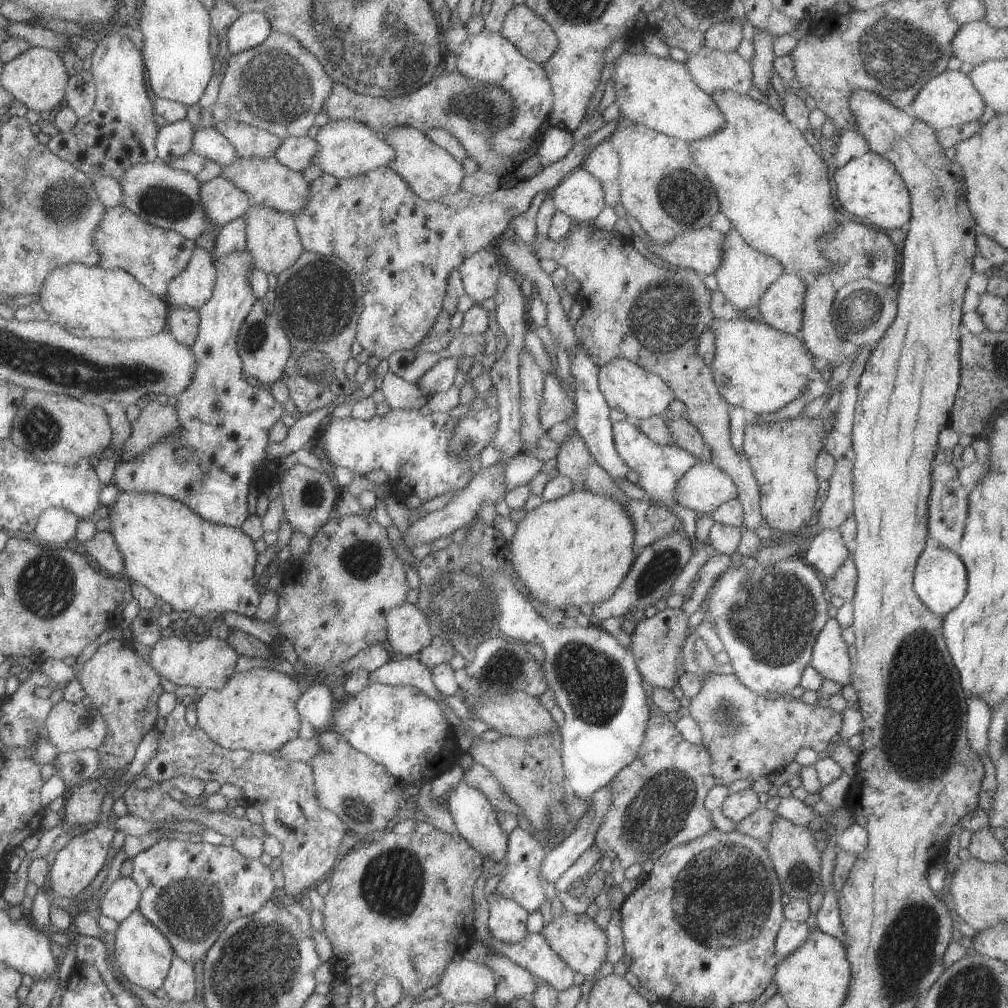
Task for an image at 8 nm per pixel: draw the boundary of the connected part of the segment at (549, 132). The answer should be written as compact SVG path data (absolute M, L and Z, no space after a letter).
M549 126L542 134L539 148L537 149L538 158L542 166L546 167L560 158L564 158L572 150L573 133L562 130L558 127Z

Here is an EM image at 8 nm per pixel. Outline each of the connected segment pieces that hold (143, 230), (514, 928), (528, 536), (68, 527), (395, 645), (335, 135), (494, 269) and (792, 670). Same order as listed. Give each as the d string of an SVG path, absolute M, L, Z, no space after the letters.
M124 205L106 208L100 226L92 236L94 248L100 253L99 265L108 270L122 269L131 274L152 294L165 297L168 284L182 273L194 254L196 244L176 231L148 224Z
M491 893L488 898L489 922L488 928L493 938L508 944L524 942L528 936L527 910L516 904L514 900L504 898L500 894Z
M572 490L555 501L544 501L528 511L516 524L516 532L509 544L515 578L532 600L540 600L563 611L568 606L606 602L624 582L634 564L634 524L618 500L610 496L592 494L589 490Z
M50 507L38 516L36 528L31 537L42 545L65 546L74 539L76 526L80 522L76 514L60 507Z
M406 601L386 614L387 647L395 653L418 656L423 648L430 646L433 637L426 614L416 605Z
M338 119L328 121L320 127L316 138L318 142L318 152L312 158L312 165L318 166L323 173L331 174L339 179L352 178L366 174L370 170L376 170L388 164L396 158L394 148L380 138L374 130L370 130L366 124L356 122L356 120Z
M494 248L475 252L457 268L464 292L476 303L495 296L498 290L503 263Z
M802 557L781 559L772 565L757 563L753 570L731 563L730 568L718 576L710 588L711 595L706 599L708 604L703 620L712 624L712 630L707 635L715 637L727 653L735 675L744 686L761 694L767 691L790 694L801 684L804 669L811 664L816 639L829 619L830 601L823 582L819 572Z

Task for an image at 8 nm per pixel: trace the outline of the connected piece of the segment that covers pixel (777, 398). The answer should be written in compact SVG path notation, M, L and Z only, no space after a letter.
M744 316L716 320L716 324L710 326L710 329L716 334L716 358L710 365L716 386L729 405L743 408L750 416L771 414L784 408L792 400L804 394L809 395L808 386L812 378L827 376L828 371L825 373L814 371L812 364L815 358L812 352L794 334L780 332L766 323L756 319L748 320Z

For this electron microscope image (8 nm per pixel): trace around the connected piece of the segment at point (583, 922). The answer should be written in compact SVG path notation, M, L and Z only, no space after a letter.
M565 911L564 914L553 918L551 922L545 922L540 934L546 939L548 946L575 972L581 972L585 976L594 976L600 970L600 966L607 962L608 938L606 931L602 930L586 913L570 914Z

